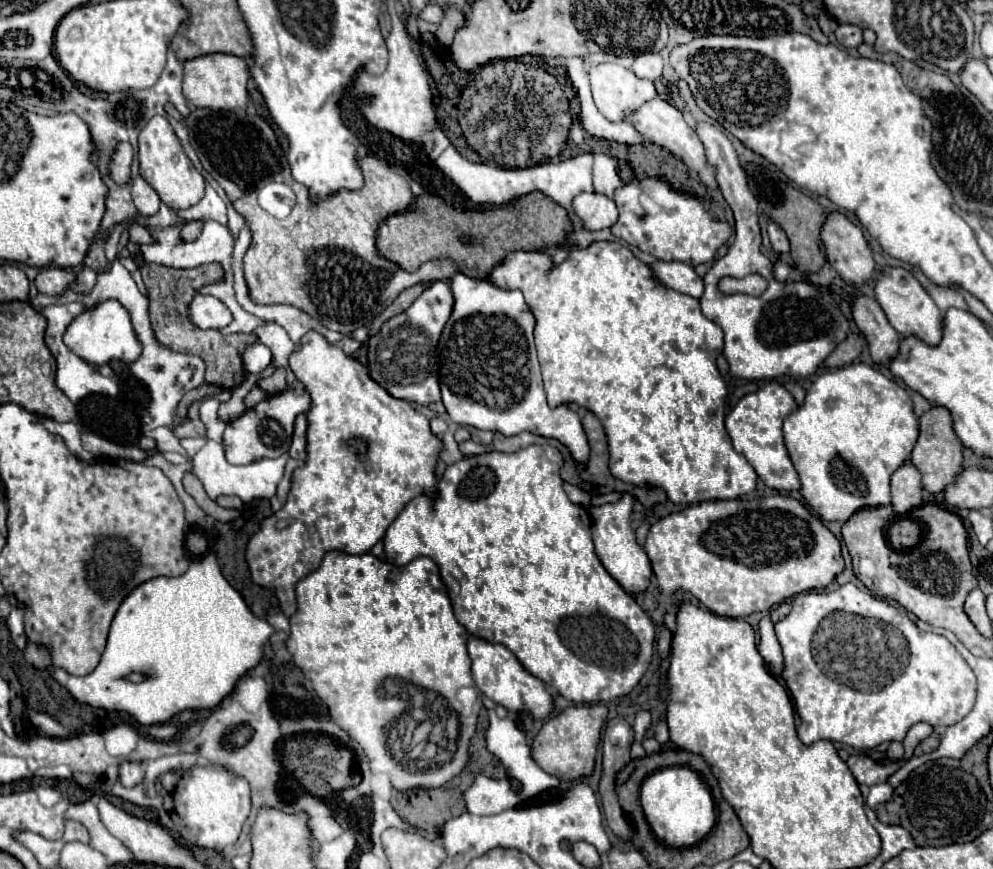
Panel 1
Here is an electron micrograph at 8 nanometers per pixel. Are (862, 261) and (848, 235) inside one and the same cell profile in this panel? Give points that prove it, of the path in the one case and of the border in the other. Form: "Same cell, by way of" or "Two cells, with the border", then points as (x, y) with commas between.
Same cell, by way of (852, 248)

